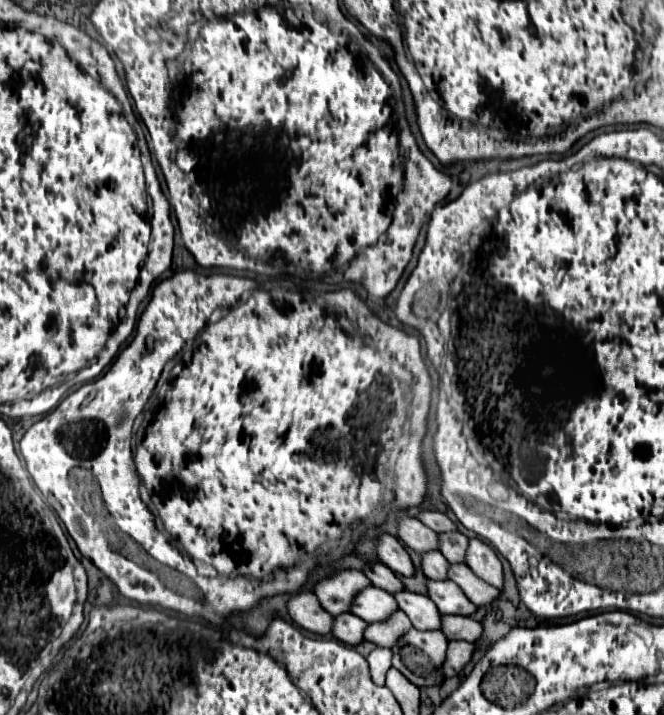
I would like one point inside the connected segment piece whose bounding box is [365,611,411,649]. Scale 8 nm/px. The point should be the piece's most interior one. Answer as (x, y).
(386, 634)

